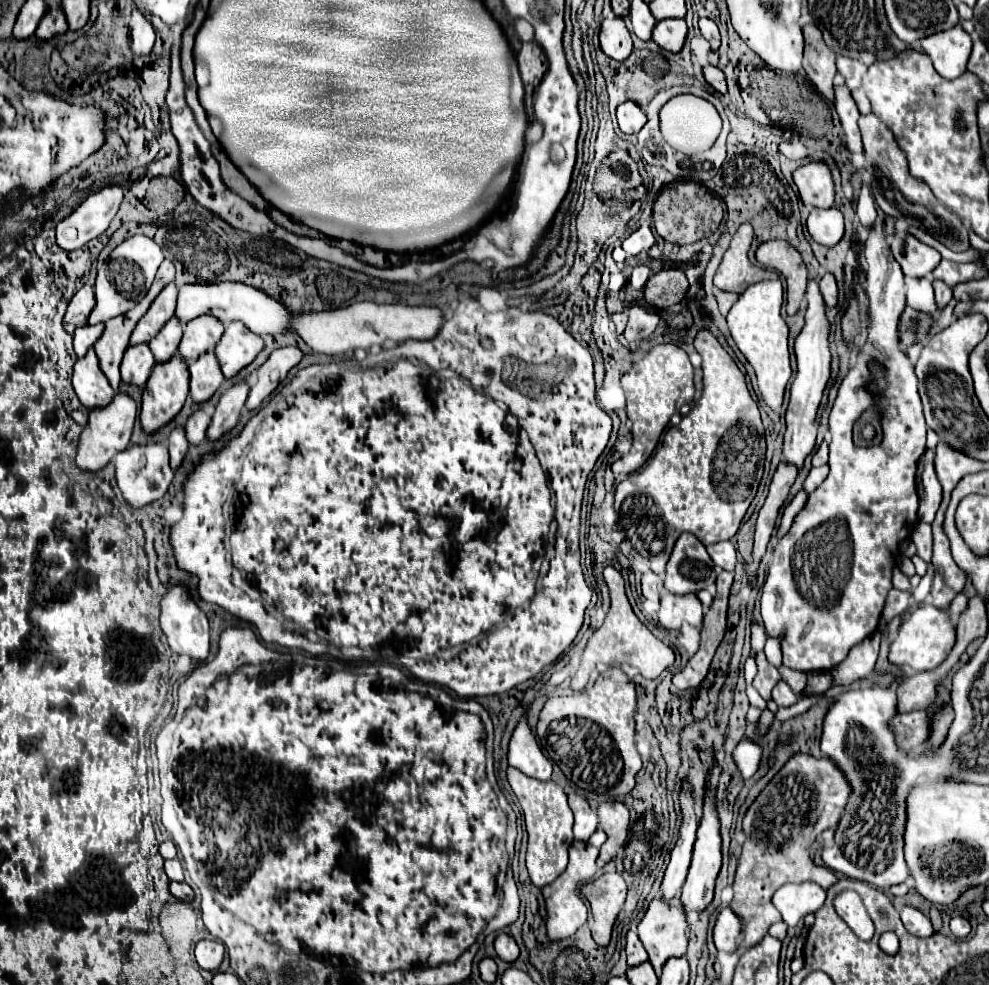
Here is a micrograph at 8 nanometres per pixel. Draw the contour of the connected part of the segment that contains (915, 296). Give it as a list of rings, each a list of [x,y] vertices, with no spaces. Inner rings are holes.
[[[905,278],[907,286],[907,304],[913,310],[919,310],[927,316],[933,316],[937,312],[933,286],[929,278]]]

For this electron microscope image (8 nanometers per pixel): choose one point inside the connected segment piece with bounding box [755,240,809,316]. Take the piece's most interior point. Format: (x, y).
(778, 254)

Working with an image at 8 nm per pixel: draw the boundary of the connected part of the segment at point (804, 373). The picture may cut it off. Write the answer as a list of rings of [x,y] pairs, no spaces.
[[[811,280],[807,288],[805,326],[793,346],[795,358],[797,358],[797,376],[791,384],[791,398],[789,398],[789,408],[787,408],[787,432],[785,432],[785,444],[783,444],[783,462],[797,466],[797,470],[803,468],[807,454],[811,454],[811,450],[815,448],[815,438],[817,438],[815,416],[817,416],[817,408],[819,408],[825,384],[829,380],[829,372],[831,372],[829,334],[831,334],[831,324],[827,320],[827,306],[819,292],[817,280]]]

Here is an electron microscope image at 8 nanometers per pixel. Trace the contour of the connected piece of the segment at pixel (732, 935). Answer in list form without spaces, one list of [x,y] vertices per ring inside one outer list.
[[[723,908],[717,916],[715,928],[713,928],[713,938],[717,950],[725,952],[735,952],[737,950],[737,938],[743,932],[743,920],[735,916],[731,908]]]

